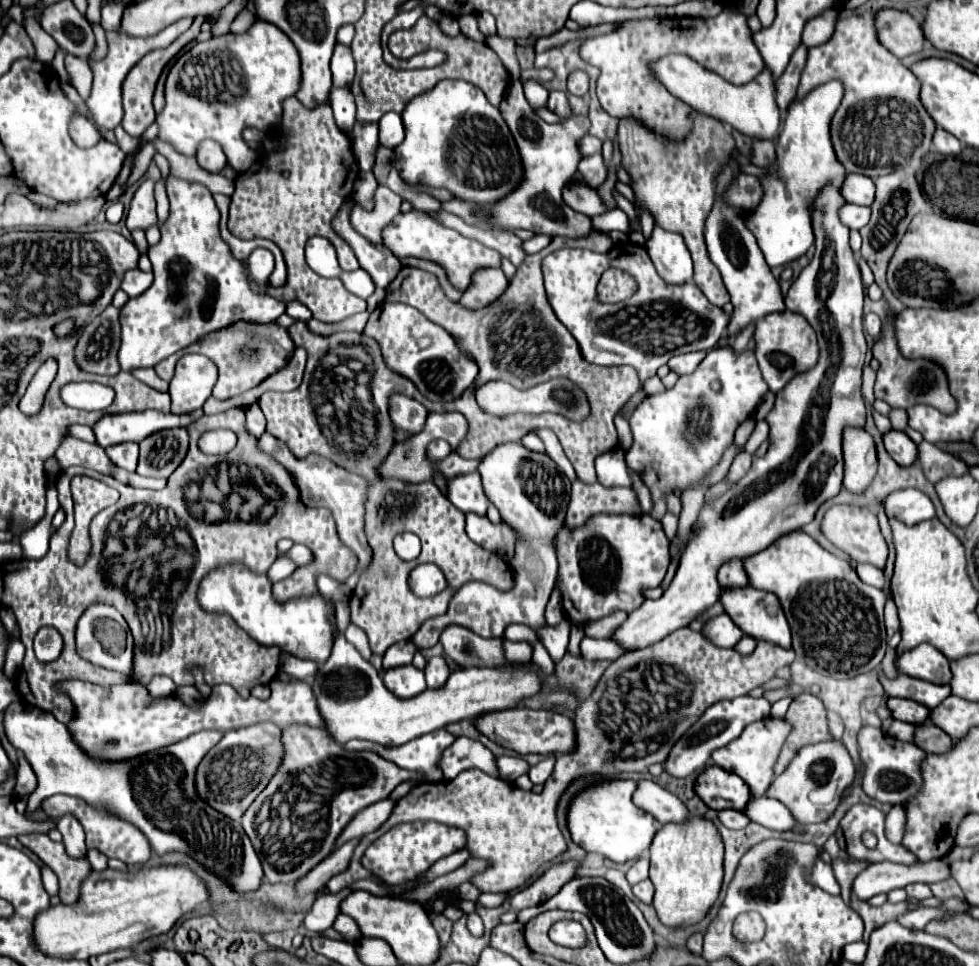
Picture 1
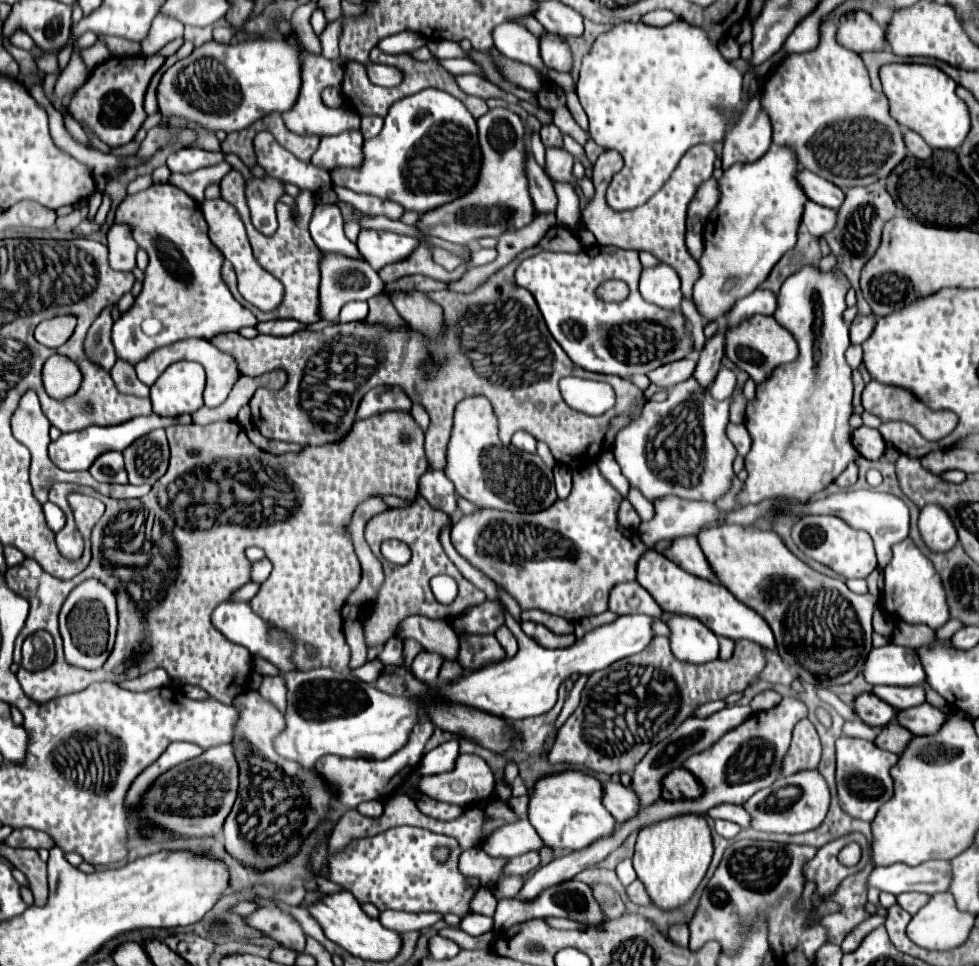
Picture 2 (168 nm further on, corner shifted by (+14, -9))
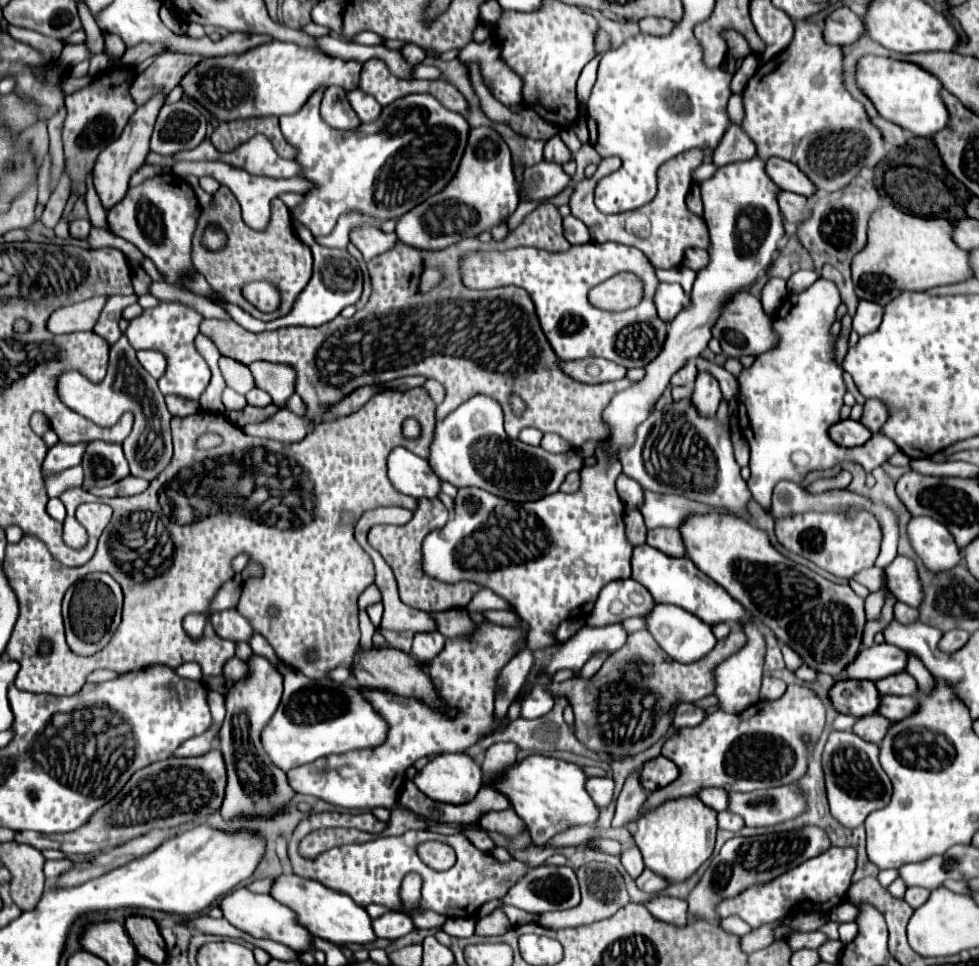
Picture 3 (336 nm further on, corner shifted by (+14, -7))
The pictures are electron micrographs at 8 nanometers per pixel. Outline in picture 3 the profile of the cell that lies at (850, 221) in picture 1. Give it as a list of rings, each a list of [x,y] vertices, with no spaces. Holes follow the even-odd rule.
[[[781,190],[777,194],[777,202],[779,202],[779,208],[783,212],[785,222],[789,222],[789,224],[797,224],[799,226],[811,212],[809,200],[805,196],[801,196],[801,194],[793,194],[793,192]]]

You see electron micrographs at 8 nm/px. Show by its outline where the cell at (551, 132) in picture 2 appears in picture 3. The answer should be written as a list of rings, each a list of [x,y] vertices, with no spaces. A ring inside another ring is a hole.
[[[555,136],[555,138],[551,138],[551,140],[545,142],[545,160],[557,162],[557,164],[565,164],[565,162],[573,160],[573,154],[563,144],[563,140],[559,136]]]

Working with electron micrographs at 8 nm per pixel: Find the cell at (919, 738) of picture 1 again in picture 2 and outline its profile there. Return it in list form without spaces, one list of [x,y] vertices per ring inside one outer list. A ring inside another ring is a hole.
[[[891,720],[891,724],[887,724],[885,728],[879,730],[875,744],[879,748],[889,750],[899,756],[907,748],[909,740],[913,740],[913,734],[907,728],[901,728],[901,724],[897,724],[897,720]]]

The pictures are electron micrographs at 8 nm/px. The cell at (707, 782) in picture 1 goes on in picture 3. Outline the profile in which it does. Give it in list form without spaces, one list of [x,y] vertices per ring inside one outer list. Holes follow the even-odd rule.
[[[663,756],[645,762],[641,768],[641,786],[651,792],[671,784],[675,778],[677,778],[677,766],[673,766],[673,762]]]

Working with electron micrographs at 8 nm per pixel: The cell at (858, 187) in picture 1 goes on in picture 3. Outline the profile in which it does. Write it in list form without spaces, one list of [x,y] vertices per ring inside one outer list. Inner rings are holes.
[[[767,158],[765,172],[781,190],[789,190],[803,196],[815,194],[815,188],[809,178],[793,162],[787,162],[783,158]]]

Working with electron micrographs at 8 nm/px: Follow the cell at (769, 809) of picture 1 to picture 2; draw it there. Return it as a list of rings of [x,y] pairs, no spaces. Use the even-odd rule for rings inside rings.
[[[719,804],[717,808],[711,808],[711,810],[709,810],[709,816],[711,816],[713,820],[721,818],[721,820],[735,822],[735,824],[739,824],[741,828],[749,828],[749,826],[751,826],[751,816],[749,816],[749,812],[745,812],[743,806],[735,806],[735,804]]]

